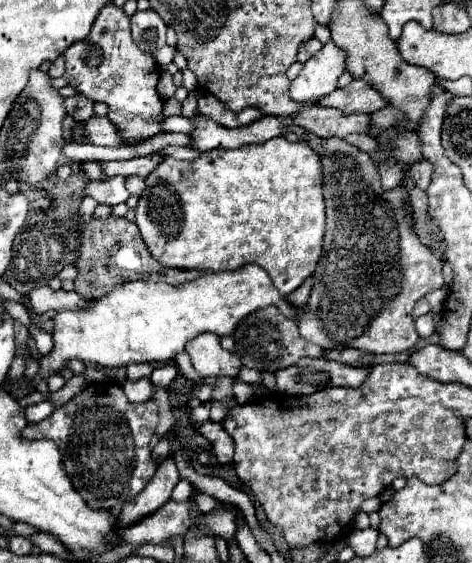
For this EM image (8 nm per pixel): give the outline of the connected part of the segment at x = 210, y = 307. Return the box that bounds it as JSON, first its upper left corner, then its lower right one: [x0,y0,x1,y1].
[40,264,302,380]

